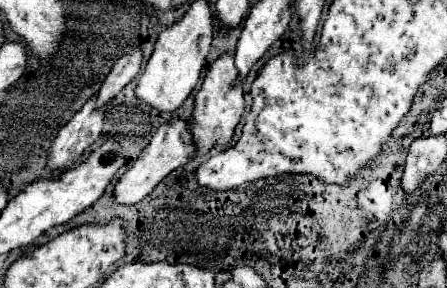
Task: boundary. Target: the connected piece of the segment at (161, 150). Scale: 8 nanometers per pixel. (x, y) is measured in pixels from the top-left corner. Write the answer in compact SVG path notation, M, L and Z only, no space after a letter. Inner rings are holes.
M172 119L166 125L162 125L156 135L152 137L150 145L140 153L140 157L134 161L134 165L118 179L118 183L114 185L114 201L120 205L136 205L138 201L142 201L166 175L170 175L174 169L182 167L184 163L190 161L190 157L194 155L194 141L192 135L188 131L186 121L182 119Z

